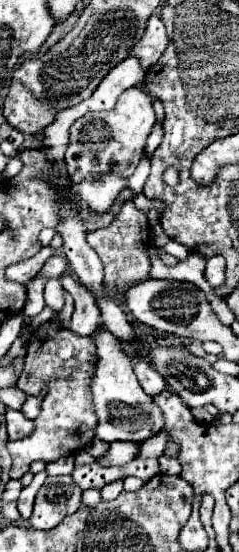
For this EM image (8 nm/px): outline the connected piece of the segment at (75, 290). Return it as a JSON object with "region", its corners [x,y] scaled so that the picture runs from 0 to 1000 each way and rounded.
{"region":[[[264,496],[247,505],[264,522],[314,543],[314,565],[280,583],[280,594],[297,594],[297,601],[314,601],[331,609],[389,605],[431,587],[397,540],[301,498]]]}

